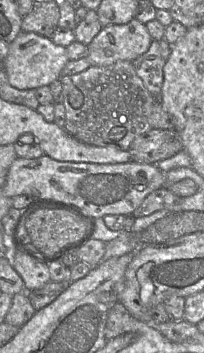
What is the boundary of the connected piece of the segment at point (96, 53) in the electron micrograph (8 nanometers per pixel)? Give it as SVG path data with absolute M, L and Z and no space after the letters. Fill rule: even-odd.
M134 18L126 24L102 27L87 46L86 58L92 66L133 62L147 52L152 41L146 26Z

